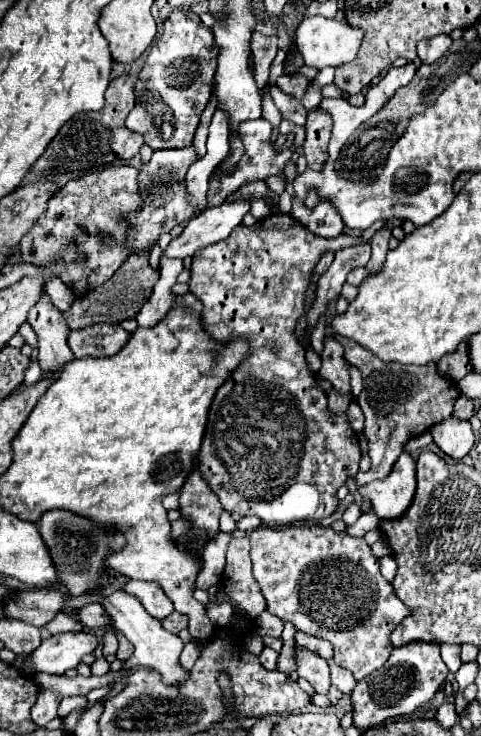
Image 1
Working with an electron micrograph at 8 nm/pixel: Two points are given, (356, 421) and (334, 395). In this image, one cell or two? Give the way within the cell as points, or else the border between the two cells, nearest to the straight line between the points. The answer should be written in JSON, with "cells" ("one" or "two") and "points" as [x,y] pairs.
{"cells":"two","points":[[345,413],[345,411],[347,411],[347,409],[349,408],[351,401],[354,400]]}

